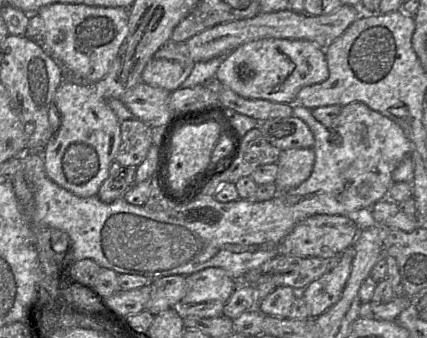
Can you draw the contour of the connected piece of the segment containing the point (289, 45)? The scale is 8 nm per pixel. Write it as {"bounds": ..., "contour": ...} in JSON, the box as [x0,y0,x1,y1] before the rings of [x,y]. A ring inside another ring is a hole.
{"bounds":[215,38,329,105],"contour":[[[265,38],[244,43],[227,53],[219,65],[215,77],[236,94],[247,99],[265,99],[276,103],[294,105],[297,94],[304,86],[325,81],[329,76],[325,49],[307,40]]]}

